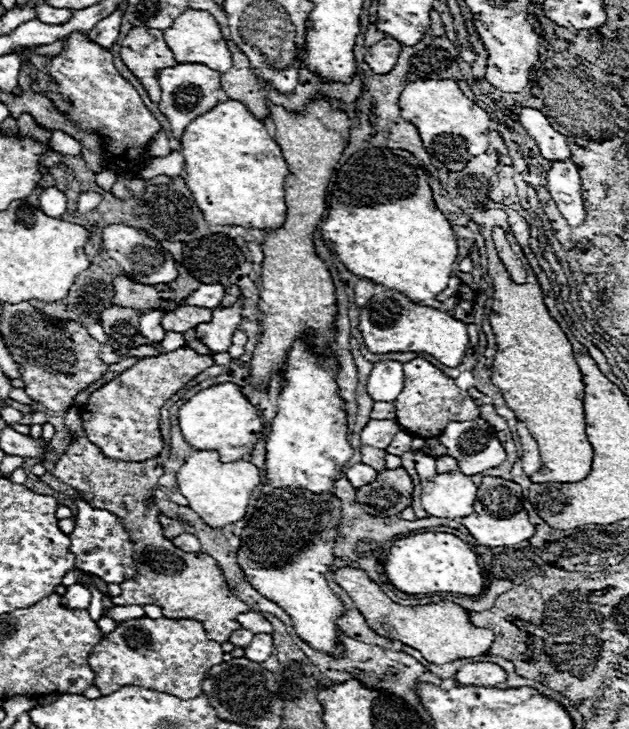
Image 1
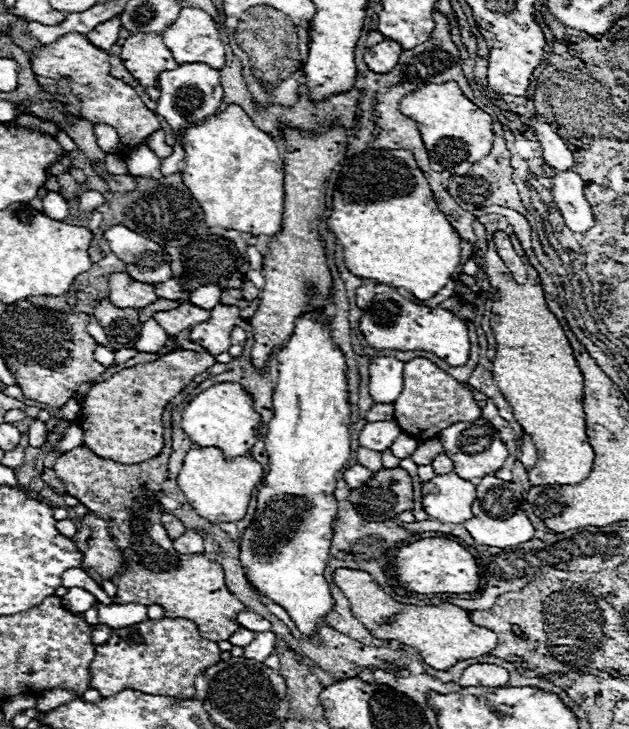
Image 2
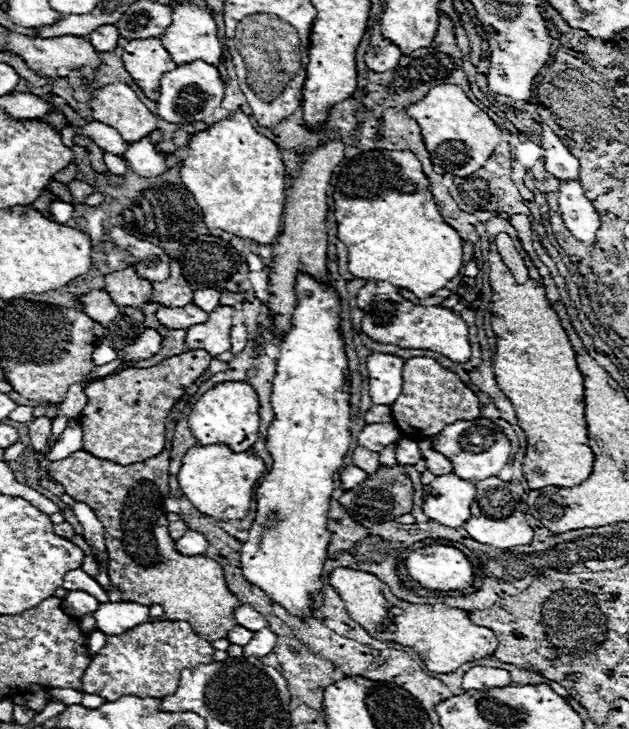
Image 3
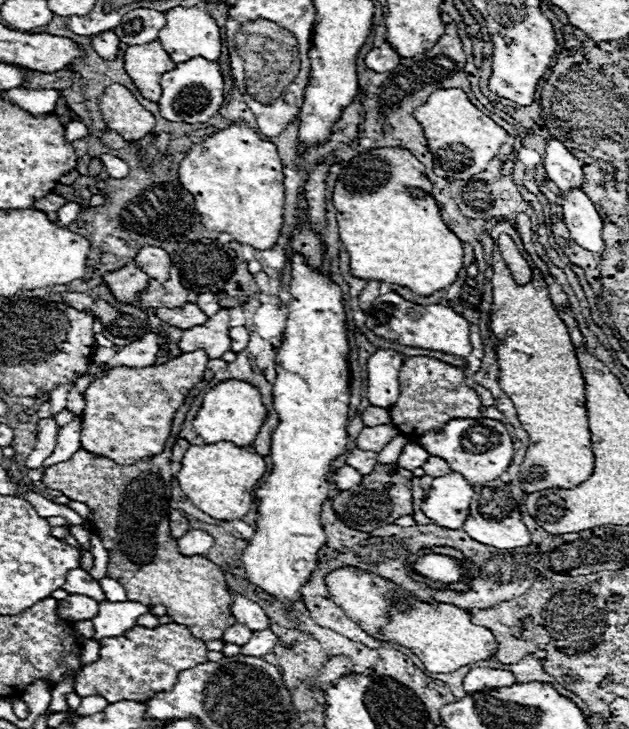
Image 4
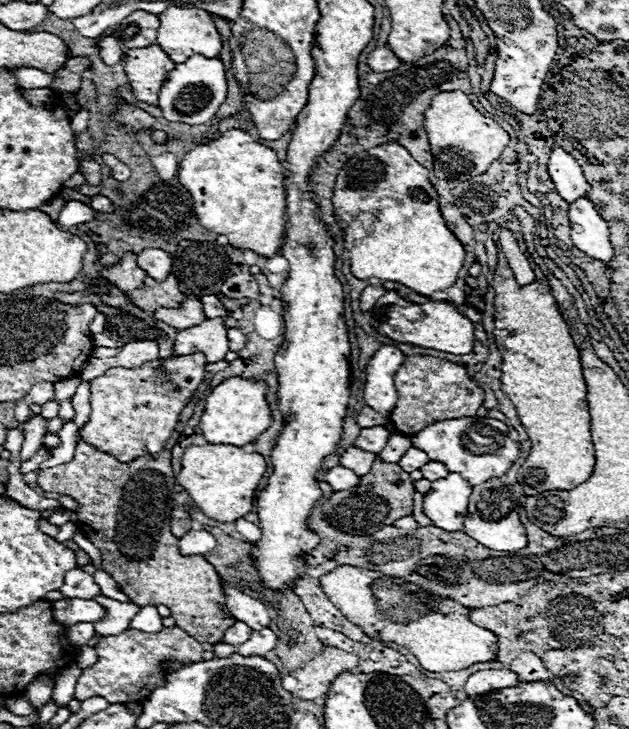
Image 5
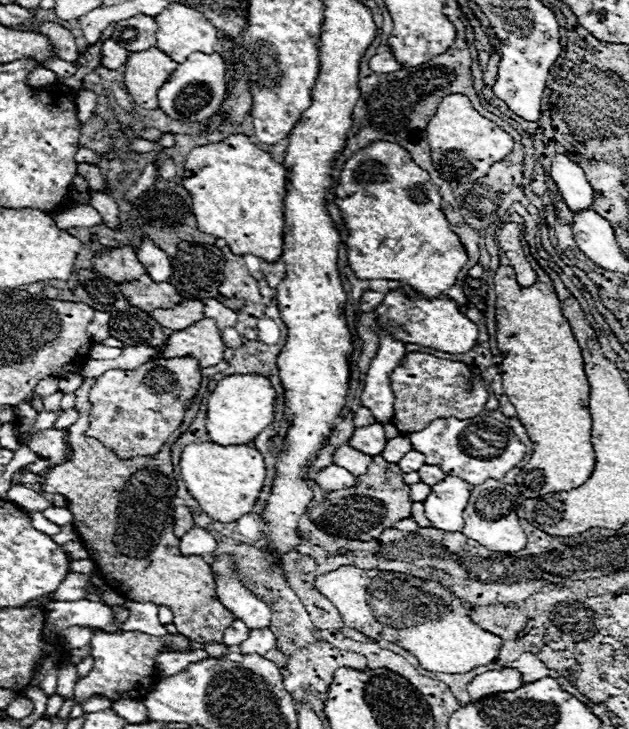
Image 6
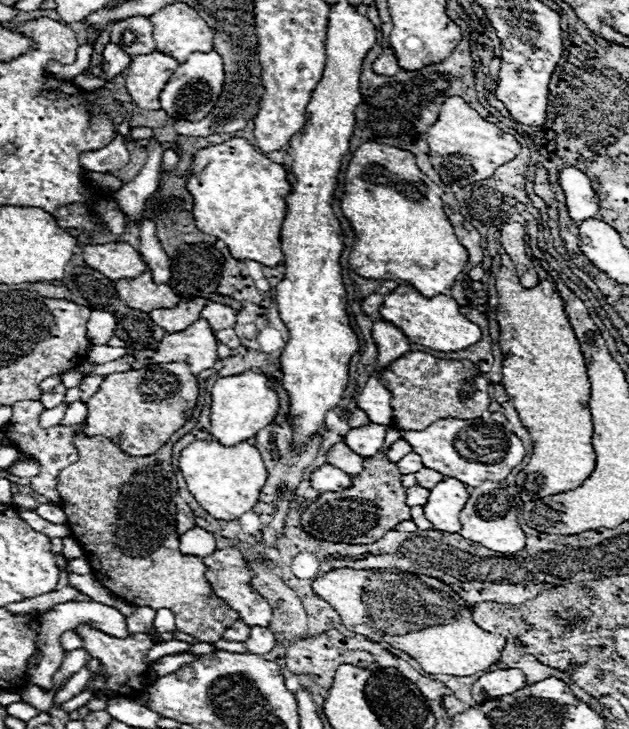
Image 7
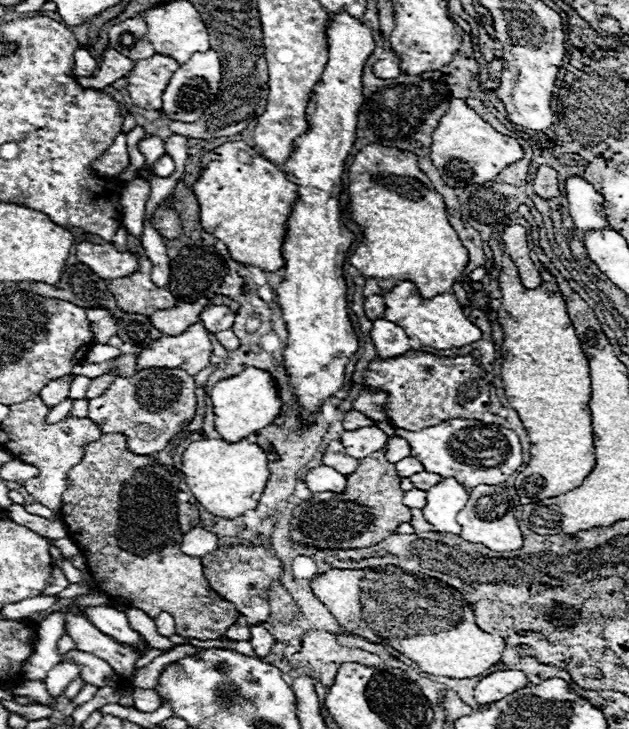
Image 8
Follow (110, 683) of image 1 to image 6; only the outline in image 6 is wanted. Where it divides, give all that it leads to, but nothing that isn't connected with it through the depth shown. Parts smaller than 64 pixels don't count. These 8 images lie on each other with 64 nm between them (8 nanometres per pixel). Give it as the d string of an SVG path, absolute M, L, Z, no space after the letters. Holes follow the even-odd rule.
M94 630L92 640L90 640L90 650L96 660L96 670L76 682L74 700L84 702L90 696L104 696L112 702L122 700L122 698L142 700L148 694L148 690L152 690L152 686L158 682L154 662L162 646L174 644L176 652L188 652L190 650L188 642L190 640L186 636L174 636L174 634L150 636L142 632L123 631L122 634L110 634Z

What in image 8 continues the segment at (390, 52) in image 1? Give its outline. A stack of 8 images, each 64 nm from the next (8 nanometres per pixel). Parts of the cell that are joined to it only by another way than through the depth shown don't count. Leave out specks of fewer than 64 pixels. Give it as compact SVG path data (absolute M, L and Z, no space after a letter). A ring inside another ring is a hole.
M392 56L392 58L384 58L384 60L378 60L374 64L374 74L380 76L380 78L396 78L402 74L400 70L400 58L398 56Z

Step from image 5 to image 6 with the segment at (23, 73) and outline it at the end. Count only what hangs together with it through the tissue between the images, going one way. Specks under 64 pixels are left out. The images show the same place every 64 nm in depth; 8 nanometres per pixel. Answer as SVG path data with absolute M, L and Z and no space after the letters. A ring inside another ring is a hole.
M44 67L33 70L28 77L28 84L34 87L48 86L56 82L56 74Z

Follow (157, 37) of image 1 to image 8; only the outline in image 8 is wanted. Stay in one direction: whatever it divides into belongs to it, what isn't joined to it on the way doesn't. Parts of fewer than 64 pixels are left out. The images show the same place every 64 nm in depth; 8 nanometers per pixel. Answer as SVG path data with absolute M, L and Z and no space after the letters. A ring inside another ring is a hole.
M162 54L136 60L134 70L128 74L128 90L134 104L144 110L160 110L162 94L178 68L180 64L174 58Z

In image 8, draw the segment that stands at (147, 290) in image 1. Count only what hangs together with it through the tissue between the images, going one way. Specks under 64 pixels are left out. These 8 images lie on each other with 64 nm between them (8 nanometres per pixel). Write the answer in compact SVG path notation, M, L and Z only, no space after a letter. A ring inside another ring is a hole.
M80 242L76 248L76 256L104 280L122 278L138 270L136 256L132 252L118 252L114 244Z

